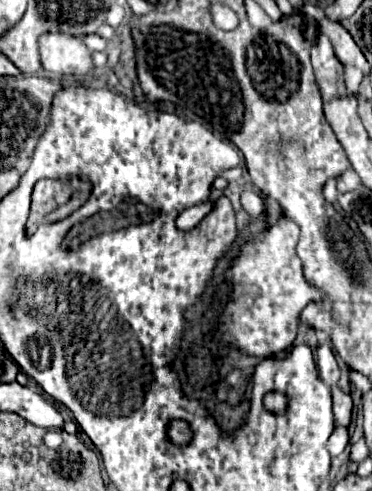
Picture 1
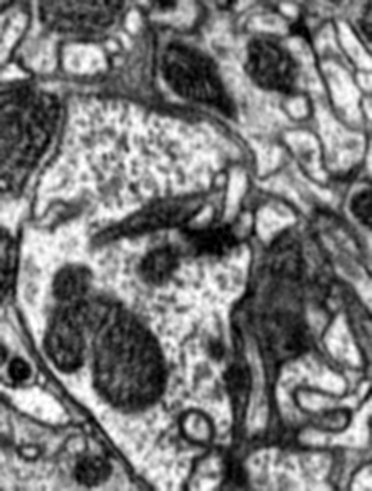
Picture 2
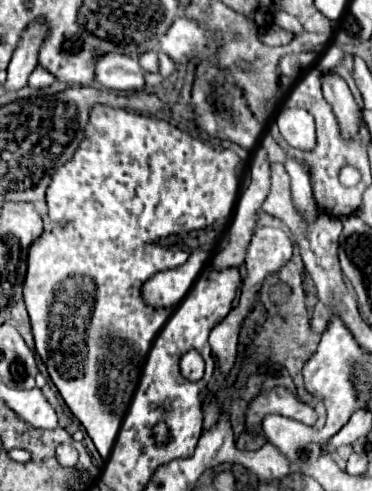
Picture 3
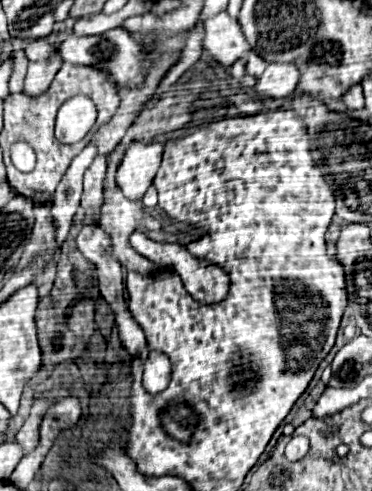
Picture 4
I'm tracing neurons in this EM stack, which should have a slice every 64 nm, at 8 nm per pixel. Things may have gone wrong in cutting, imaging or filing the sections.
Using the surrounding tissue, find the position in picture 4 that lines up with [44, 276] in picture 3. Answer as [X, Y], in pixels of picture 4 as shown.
[331, 286]

